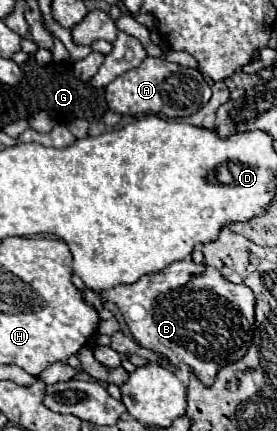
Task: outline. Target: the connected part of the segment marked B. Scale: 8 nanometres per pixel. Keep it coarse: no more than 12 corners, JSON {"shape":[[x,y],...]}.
{"shape":[[177,261],[103,291],[139,347],[205,387],[243,359],[255,295]]}

